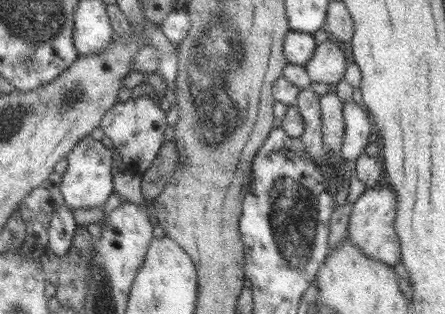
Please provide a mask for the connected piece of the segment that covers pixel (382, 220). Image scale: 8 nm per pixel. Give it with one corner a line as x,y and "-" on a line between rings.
384,183
382,186
365,187
364,192
352,203
346,237
364,257
394,266
401,261
399,241
393,225
395,212
395,193
391,185

